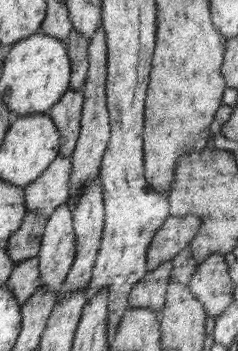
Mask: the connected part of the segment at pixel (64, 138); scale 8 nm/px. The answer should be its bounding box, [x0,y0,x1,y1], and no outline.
[46,90,85,156]

